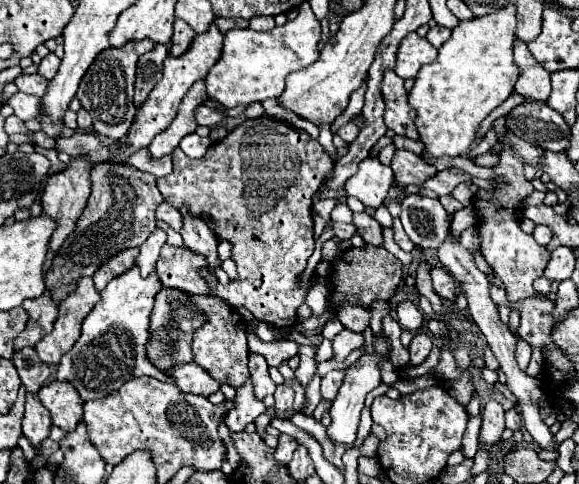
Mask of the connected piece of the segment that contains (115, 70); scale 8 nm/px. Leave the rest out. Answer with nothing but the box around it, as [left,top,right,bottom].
[76,38,154,140]

